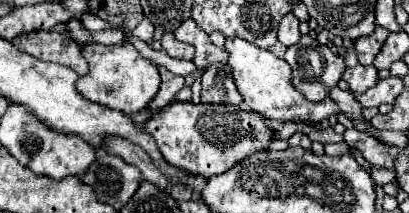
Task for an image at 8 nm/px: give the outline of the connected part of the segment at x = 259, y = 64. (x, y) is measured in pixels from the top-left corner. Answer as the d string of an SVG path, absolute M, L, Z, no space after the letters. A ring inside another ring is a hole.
M226 38L224 48L230 52L228 64L234 70L234 82L250 110L260 112L270 120L302 122L302 124L318 124L324 118L330 118L336 114L336 102L330 98L322 102L306 100L306 96L300 90L296 90L292 84L290 64L282 58L276 58L270 50L262 50L242 38Z

